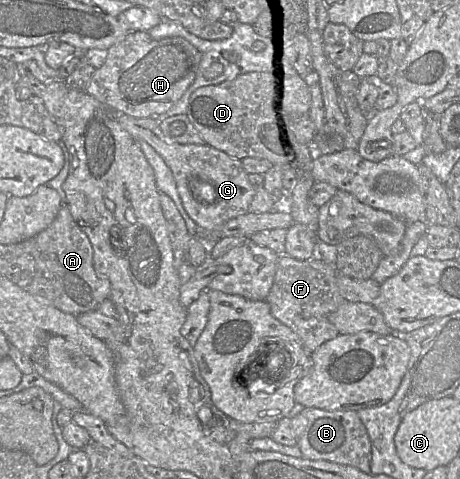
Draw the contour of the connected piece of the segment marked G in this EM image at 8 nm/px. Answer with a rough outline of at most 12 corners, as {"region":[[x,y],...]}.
{"region":[[121,113],[172,171],[202,231],[249,212],[255,187],[241,160],[178,144],[157,118]]}

